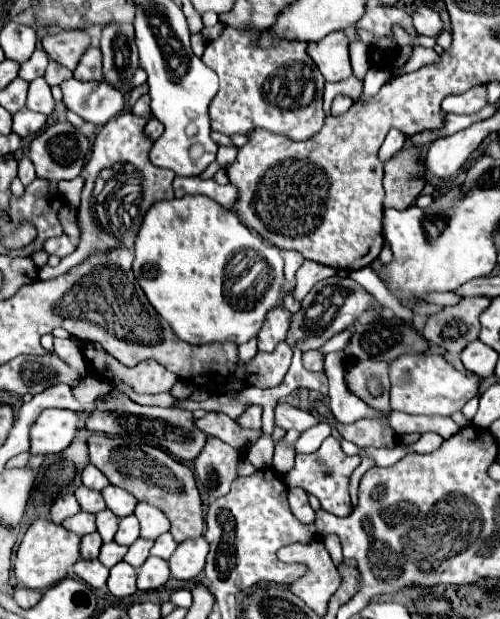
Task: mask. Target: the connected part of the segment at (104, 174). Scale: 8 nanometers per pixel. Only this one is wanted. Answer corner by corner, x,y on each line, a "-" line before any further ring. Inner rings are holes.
123,113
123,115
117,115
113,117
95,137
95,143
93,143
93,151
91,151
91,157
85,165
85,187
83,187
83,195
81,195
81,207
79,207
79,225
81,225
81,241
77,245
77,249
63,257
61,263
57,267
41,267
39,269
39,279
45,281
45,279
53,279
53,277
59,277
63,273
67,273
71,267
79,265
81,261
85,261
85,257
89,257
89,253
95,253
95,251
103,251
103,249
111,249
111,247
127,247
127,249
133,249
133,241
137,237
137,231
139,231
139,225
141,225
141,219
143,215
147,213
147,209
161,201
161,199
171,199
173,197
173,177
175,173
169,171
169,169
159,169
155,165
151,165
147,161
149,157
149,149
151,149
151,141
145,137
143,133
143,127
147,125
147,121
151,119
151,115
147,117
137,117
133,113

